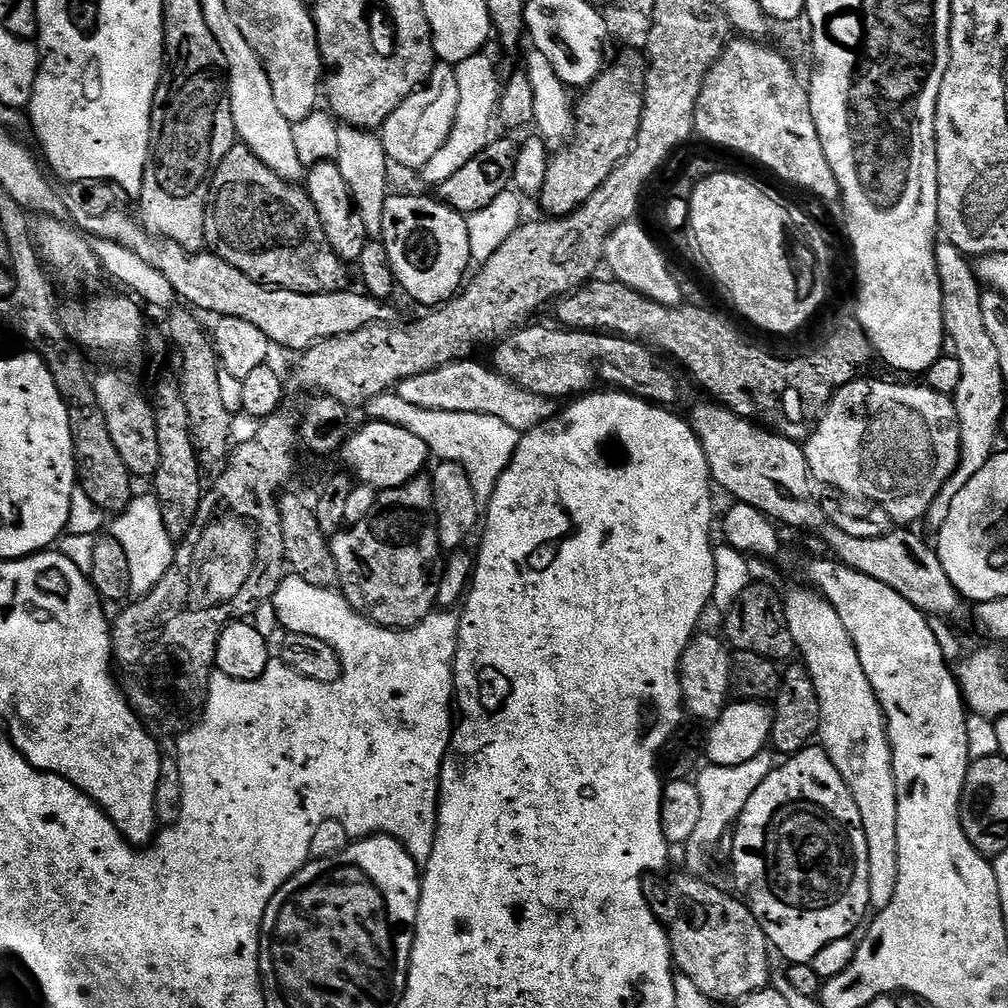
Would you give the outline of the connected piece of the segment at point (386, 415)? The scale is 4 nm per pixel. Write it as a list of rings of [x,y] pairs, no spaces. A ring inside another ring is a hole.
[[[392,390],[369,400],[366,411],[369,412],[367,415],[371,419],[402,426],[402,430],[410,430],[410,434],[422,438],[422,442],[426,442],[429,453],[437,461],[462,466],[462,470],[466,470],[474,486],[474,498],[482,506],[487,505],[492,499],[496,483],[510,466],[516,448],[520,445],[521,433],[516,432],[514,426],[506,426],[502,418],[494,418],[490,414],[458,414],[446,410],[422,410],[418,406],[410,406],[410,402],[406,402]]]

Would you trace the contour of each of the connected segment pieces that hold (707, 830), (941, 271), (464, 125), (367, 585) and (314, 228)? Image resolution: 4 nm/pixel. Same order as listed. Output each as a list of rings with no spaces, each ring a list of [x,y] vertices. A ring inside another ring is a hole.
[[[765,750],[754,754],[754,758],[750,758],[750,762],[742,762],[742,766],[708,764],[699,769],[694,783],[698,794],[702,797],[702,815],[694,830],[694,835],[689,838],[683,849],[689,873],[704,874],[704,871],[707,870],[708,859],[712,856],[712,847],[724,835],[725,839],[733,831],[742,810],[746,810],[746,802],[750,802],[750,794],[754,794],[754,790],[758,790],[758,786],[762,786],[762,782],[766,782],[766,778],[772,772],[774,761],[772,761],[771,755],[773,756],[771,751]]]
[[[940,242],[936,245],[936,265],[942,286],[944,330],[960,367],[960,381],[954,397],[960,423],[960,461],[928,510],[926,524],[932,530],[942,527],[950,514],[950,506],[954,506],[954,498],[958,498],[958,490],[962,490],[962,486],[966,486],[966,482],[970,482],[970,478],[974,478],[974,474],[978,474],[978,470],[982,470],[982,466],[986,466],[988,459],[997,451],[996,435],[1000,432],[1000,419],[1004,416],[1006,384],[994,338],[990,338],[990,330],[986,330],[986,321],[982,318],[982,286],[976,279],[969,257],[954,245]]]
[[[488,54],[471,56],[466,62],[455,65],[456,77],[458,78],[458,114],[454,118],[454,130],[450,130],[450,138],[446,138],[446,146],[426,162],[422,169],[422,176],[428,184],[439,186],[458,174],[470,158],[482,154],[482,150],[493,139],[492,123],[498,120],[498,109],[500,106],[500,89],[502,87],[502,76],[496,73],[492,60]]]
[[[417,478],[403,484],[397,488],[387,489],[382,496],[382,510],[368,516],[362,522],[345,527],[343,530],[335,533],[330,540],[332,553],[334,554],[334,562],[338,562],[338,574],[340,582],[338,585],[339,591],[348,600],[348,605],[365,616],[374,624],[379,624],[381,628],[390,628],[399,630],[401,628],[413,628],[414,625],[420,624],[430,615],[437,607],[436,595],[438,594],[438,586],[440,585],[440,576],[438,573],[442,568],[442,549],[440,547],[440,539],[438,538],[438,522],[436,521],[436,511],[434,510],[434,490],[432,489],[432,481],[428,478]]]
[[[239,142],[224,155],[212,179],[204,223],[204,243],[212,255],[230,262],[230,266],[242,270],[242,274],[252,280],[273,288],[318,294],[338,292],[349,287],[345,261],[340,260],[334,246],[330,246],[322,218],[318,218],[318,210],[307,191],[283,180],[274,170],[270,170],[270,166],[266,166],[266,162],[259,160],[245,144]]]

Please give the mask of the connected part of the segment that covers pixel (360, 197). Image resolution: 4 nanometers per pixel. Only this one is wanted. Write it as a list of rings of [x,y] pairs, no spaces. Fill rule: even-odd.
[[[341,126],[338,130],[338,154],[334,162],[342,170],[342,178],[346,178],[350,186],[354,211],[360,218],[360,224],[366,226],[369,237],[379,237],[382,230],[382,210],[386,210],[386,202],[390,195],[390,161],[384,153],[383,139],[372,130]]]

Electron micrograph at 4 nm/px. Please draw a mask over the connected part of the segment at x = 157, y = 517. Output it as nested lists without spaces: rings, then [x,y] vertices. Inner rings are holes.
[[[137,495],[128,504],[128,509],[119,513],[110,528],[110,534],[122,542],[122,550],[126,550],[126,559],[130,561],[130,582],[132,596],[139,598],[149,593],[175,567],[176,544],[166,530],[162,521],[160,504],[155,495]]]

